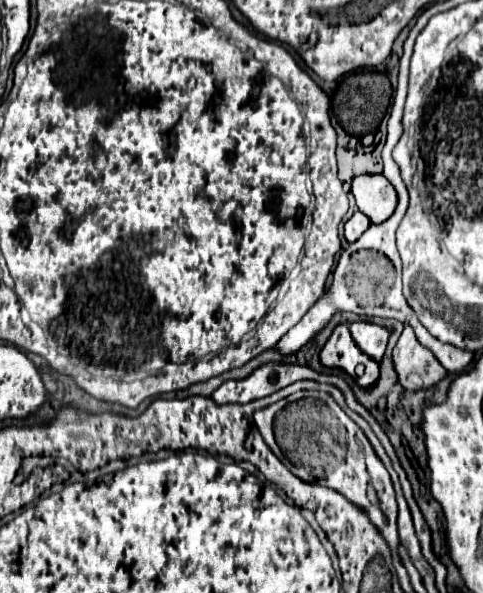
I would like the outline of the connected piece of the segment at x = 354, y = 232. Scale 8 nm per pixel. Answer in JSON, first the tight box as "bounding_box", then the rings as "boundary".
{"bounding_box":[344,211,370,243],"boundary":[[[356,211],[356,213],[346,221],[346,225],[344,225],[344,237],[346,237],[346,241],[348,241],[348,243],[354,243],[368,227],[370,227],[370,219],[368,219],[364,213]]]}

